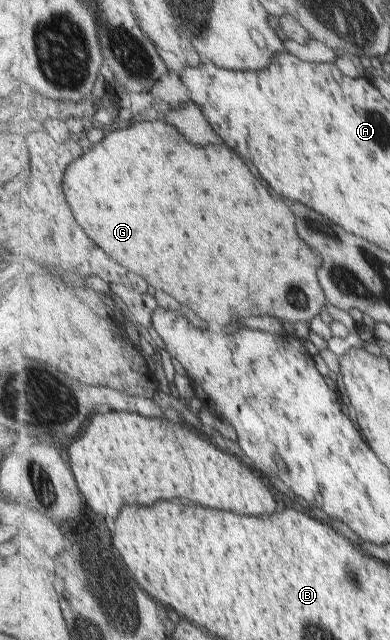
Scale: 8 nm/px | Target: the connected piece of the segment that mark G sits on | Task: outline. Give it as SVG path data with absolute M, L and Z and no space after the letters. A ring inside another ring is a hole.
M137 120L134 124L129 124L126 128L118 128L112 131L104 136L104 139L98 145L87 146L87 151L69 166L65 174L65 181L63 182L65 198L75 216L75 220L87 236L108 256L112 256L118 264L126 266L130 272L136 272L138 276L142 276L154 288L166 290L170 296L174 296L184 306L192 308L200 318L204 318L208 322L216 320L216 306L218 306L218 314L220 314L218 320L224 326L224 306L226 306L226 302L238 306L236 316L240 316L240 318L278 316L278 318L282 318L282 321L288 323L304 323L318 318L318 314L324 310L324 305L328 301L318 274L318 268L323 266L323 260L320 260L320 256L298 236L296 216L294 216L292 208L284 200L274 198L270 194L270 190L250 172L250 168L246 168L246 164L242 162L242 158L238 154L234 154L230 150L218 150L216 146L208 146L208 148L192 146L180 134L178 134L178 150L176 150L176 130L172 126L168 126L166 122L142 121L142 124L138 124L138 122L140 120ZM262 306L266 306L270 310L266 314L262 314Z

